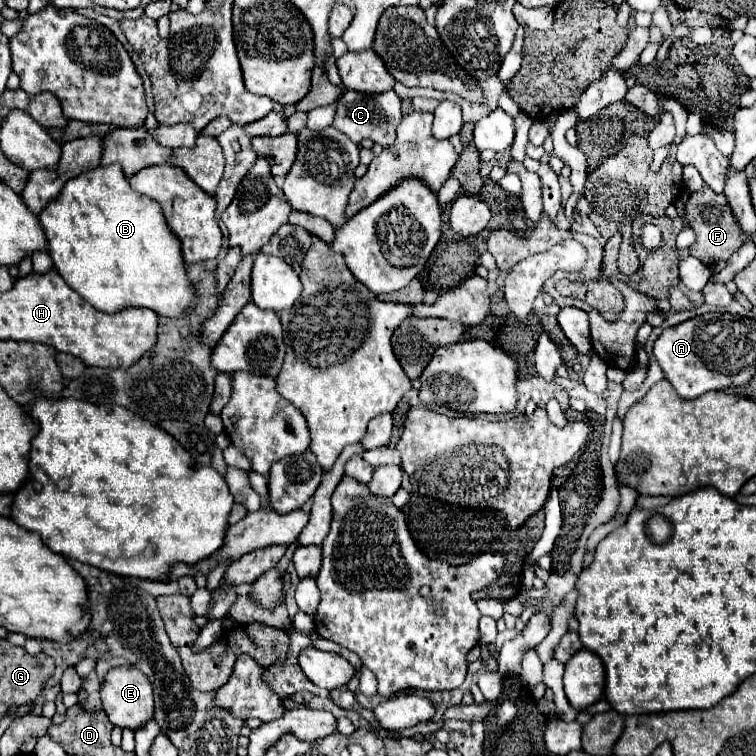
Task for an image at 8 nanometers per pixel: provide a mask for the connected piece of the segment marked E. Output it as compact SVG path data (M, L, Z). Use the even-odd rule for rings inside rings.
M122 665L114 667L104 675L102 687L100 687L100 699L104 705L104 711L108 719L118 725L118 727L128 727L128 729L138 729L144 725L148 719L152 719L154 713L154 695L152 695L152 683L140 669L134 665Z

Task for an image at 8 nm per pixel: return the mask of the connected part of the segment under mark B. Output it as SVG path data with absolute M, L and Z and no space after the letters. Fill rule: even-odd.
M98 165L96 169L88 169L86 173L70 179L48 209L40 213L40 223L46 233L48 251L56 271L84 301L96 309L116 313L124 307L148 307L166 317L180 317L190 309L194 291L188 285L178 239L164 223L160 205L132 191L122 165Z

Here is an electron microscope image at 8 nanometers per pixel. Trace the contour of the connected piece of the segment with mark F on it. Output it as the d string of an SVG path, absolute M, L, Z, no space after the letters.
M704 185L702 191L692 193L692 197L686 203L686 213L688 213L688 221L690 227L696 233L696 243L690 245L690 253L692 257L700 259L706 267L714 265L716 261L728 261L730 255L734 251L738 251L738 247L744 243L744 235L738 227L738 223L732 217L730 209L720 209L726 207L728 201L724 195L716 195L708 185Z

